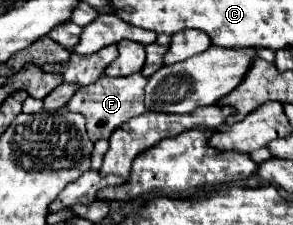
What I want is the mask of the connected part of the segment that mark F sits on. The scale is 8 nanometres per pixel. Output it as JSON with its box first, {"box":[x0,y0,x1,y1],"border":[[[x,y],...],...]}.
{"box":[67,73,147,143],"border":[[[141,73],[135,75],[127,75],[127,77],[109,77],[109,75],[101,75],[93,85],[81,87],[67,103],[69,111],[75,113],[83,113],[85,121],[87,121],[87,135],[89,139],[95,143],[99,139],[109,139],[109,135],[123,123],[127,123],[129,119],[145,113],[145,105],[143,105],[143,87],[145,87],[147,79]]]}

